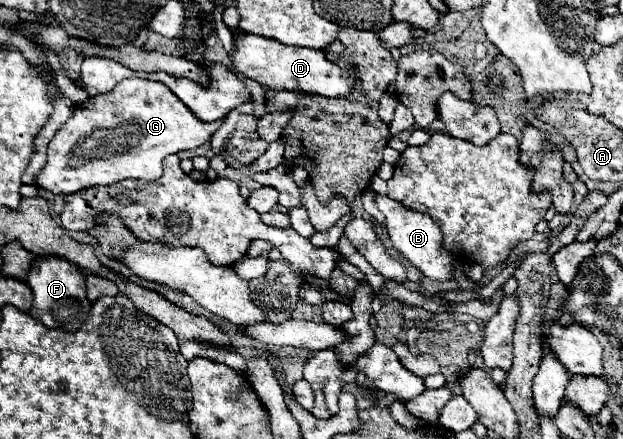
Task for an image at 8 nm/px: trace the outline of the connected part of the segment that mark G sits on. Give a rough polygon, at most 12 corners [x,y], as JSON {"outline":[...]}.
{"outline":[[122,80],[76,106],[36,186],[72,194],[158,180],[206,144],[162,82]]}

